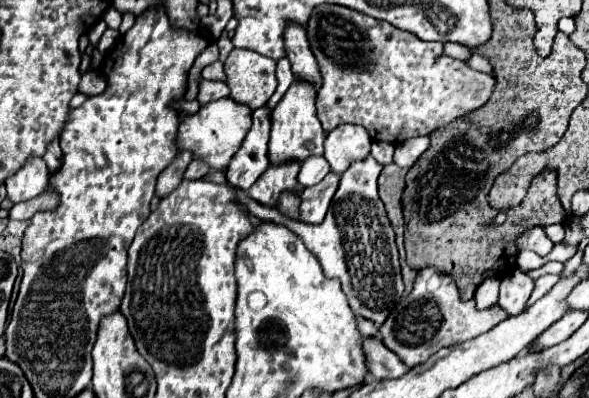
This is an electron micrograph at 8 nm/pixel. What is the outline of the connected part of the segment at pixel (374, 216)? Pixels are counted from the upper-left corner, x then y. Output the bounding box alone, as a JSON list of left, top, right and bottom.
[231,157,404,325]

